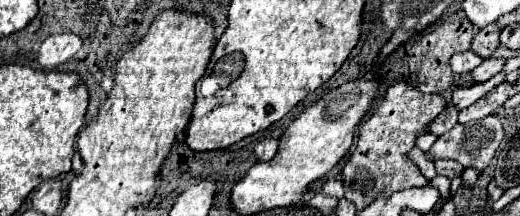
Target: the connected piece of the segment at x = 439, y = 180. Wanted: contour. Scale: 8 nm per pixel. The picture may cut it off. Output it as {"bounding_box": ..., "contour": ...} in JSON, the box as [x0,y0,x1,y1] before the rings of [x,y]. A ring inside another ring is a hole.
{"bounding_box":[430,175,450,199],"contour":[[[437,175],[430,184],[439,190],[440,199],[449,197],[449,189],[450,189],[450,180],[447,177]]]}

